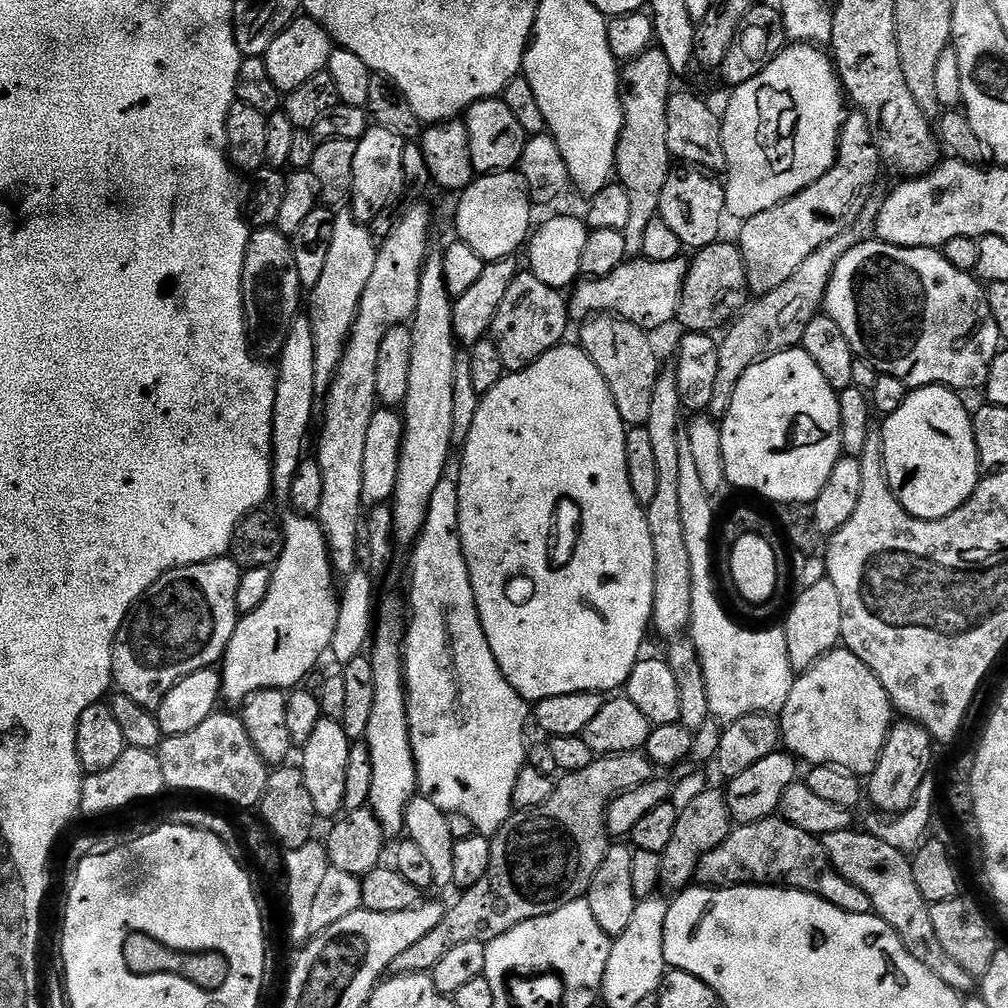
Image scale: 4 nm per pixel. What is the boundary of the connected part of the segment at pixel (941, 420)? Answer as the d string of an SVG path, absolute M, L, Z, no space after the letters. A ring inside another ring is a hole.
M940 384L929 388L913 388L906 402L902 402L902 406L898 406L898 410L894 410L894 414L883 421L886 478L900 505L919 520L941 520L954 514L954 510L961 508L972 497L982 479L970 408L956 396L959 395L953 389L944 388Z

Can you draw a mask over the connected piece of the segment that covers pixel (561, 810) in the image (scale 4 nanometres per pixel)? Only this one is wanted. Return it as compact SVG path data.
M643 751L626 752L623 756L601 756L593 759L592 764L586 766L586 770L565 775L564 781L561 784L559 781L553 787L550 798L542 806L513 811L512 817L494 837L492 865L490 870L486 870L486 878L482 878L478 886L467 889L461 895L464 897L453 908L449 907L445 911L444 921L430 934L426 934L426 938L414 942L414 946L410 946L410 950L405 953L398 954L398 958L394 958L391 971L401 976L411 972L431 973L432 969L438 966L438 962L442 962L444 955L462 942L477 940L487 944L489 940L514 930L514 926L522 922L549 916L554 914L554 910L570 902L585 899L594 882L594 874L598 874L610 847L606 822L608 808L622 793L637 788L639 784L649 783L653 776L654 765Z

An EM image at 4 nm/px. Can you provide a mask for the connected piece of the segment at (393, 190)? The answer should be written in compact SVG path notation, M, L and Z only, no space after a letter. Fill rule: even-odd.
M377 126L368 127L363 138L356 141L350 211L354 219L360 223L371 225L372 221L389 211L388 207L399 198L400 191L405 191L404 146L406 146L404 138Z

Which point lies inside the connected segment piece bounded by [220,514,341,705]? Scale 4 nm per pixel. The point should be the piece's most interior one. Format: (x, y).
(277, 646)

